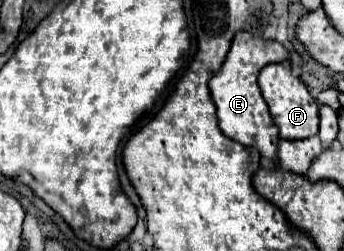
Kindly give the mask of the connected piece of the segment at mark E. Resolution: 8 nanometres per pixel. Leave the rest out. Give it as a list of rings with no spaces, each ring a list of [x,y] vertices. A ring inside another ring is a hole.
[[[237,32],[231,44],[231,50],[225,56],[223,66],[217,70],[217,74],[209,80],[211,94],[215,94],[215,106],[217,106],[217,120],[221,132],[243,144],[257,148],[261,156],[269,160],[277,160],[277,142],[279,142],[279,132],[277,126],[269,114],[269,108],[261,96],[258,85],[259,70],[267,66],[269,62],[283,62],[289,58],[289,52],[285,46],[281,46],[275,40],[263,40],[255,38],[249,32]],[[215,86],[215,92],[213,92]]]

